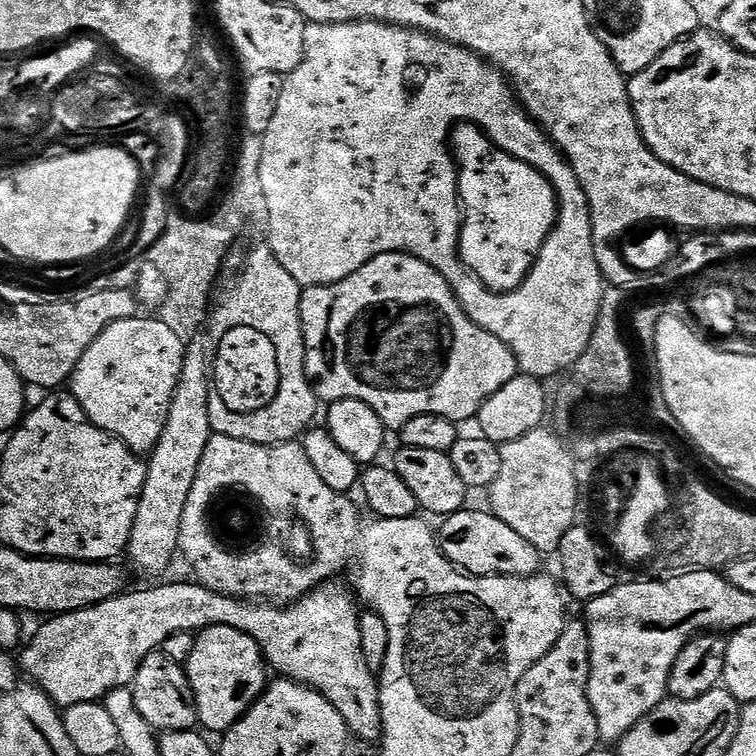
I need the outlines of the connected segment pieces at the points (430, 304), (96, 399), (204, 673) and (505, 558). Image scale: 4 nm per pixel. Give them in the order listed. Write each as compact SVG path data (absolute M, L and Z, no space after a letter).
M391 252L376 256L370 262L366 262L366 266L362 266L362 270L350 274L350 278L342 278L342 282L337 284L303 289L300 293L300 317L304 331L304 369L317 401L331 402L354 398L358 402L366 402L366 406L370 406L370 410L374 410L374 414L378 414L378 418L382 418L384 427L388 430L398 430L402 426L406 426L406 422L410 422L410 418L418 418L422 414L434 414L457 422L471 421L486 402L486 398L498 394L498 390L502 390L502 386L506 386L506 382L510 382L518 375L516 356L508 349L506 342L502 342L498 338L494 338L494 334L482 330L482 326L478 326L464 313L463 306L456 300L446 278L442 278L442 274L438 274L438 270L434 270L434 266L405 252Z
M158 318L152 320L114 320L98 338L82 354L78 366L70 377L72 397L82 406L82 410L104 432L117 436L125 446L137 454L151 453L162 438L166 418L170 414L170 402L174 398L174 388L178 386L178 378L182 374L185 337L174 334L166 322Z
M225 624L210 626L196 636L194 654L190 654L186 671L196 699L199 727L217 734L227 732L252 709L253 702L262 695L270 680L264 653L254 638Z
M465 506L454 515L443 517L438 539L445 560L469 576L535 576L541 571L542 554L538 549L510 530L491 510L479 512L472 507Z

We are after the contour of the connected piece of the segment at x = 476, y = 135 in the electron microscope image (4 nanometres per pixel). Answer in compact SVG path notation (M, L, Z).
M457 124L452 129L450 147L456 158L460 182L460 257L490 290L513 292L532 273L542 246L556 226L556 191L552 189L551 180L543 176L533 164L497 148L476 124Z

